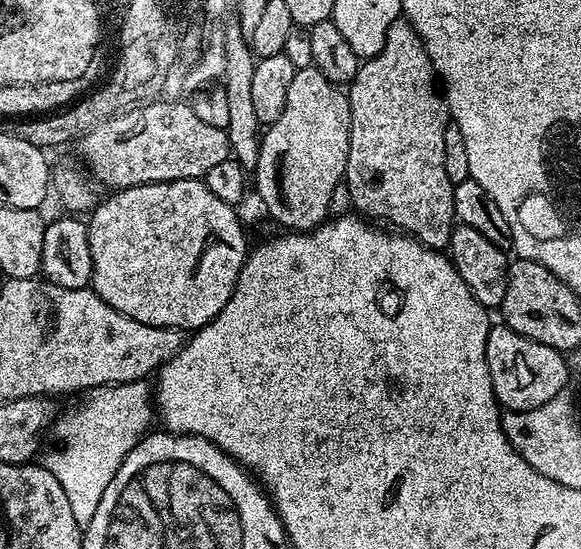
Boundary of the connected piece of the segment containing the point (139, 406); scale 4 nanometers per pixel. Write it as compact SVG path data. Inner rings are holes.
M141 379L121 385L100 385L87 390L80 399L77 409L57 416L42 464L62 483L70 507L74 507L74 519L87 527L90 519L94 519L94 511L98 511L98 503L102 503L102 495L106 495L106 487L110 487L110 479L118 475L118 467L122 467L126 455L149 432L148 424L154 421L154 393L149 382Z

